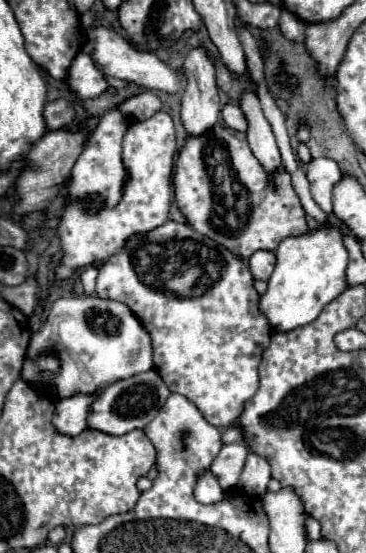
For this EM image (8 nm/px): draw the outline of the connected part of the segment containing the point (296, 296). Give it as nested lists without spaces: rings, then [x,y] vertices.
[[[321,226],[309,234],[291,236],[279,244],[275,252],[275,270],[267,280],[267,292],[259,296],[259,312],[269,320],[271,330],[291,332],[311,324],[321,314],[321,310],[347,288],[343,284],[347,250],[341,236],[341,228]]]

